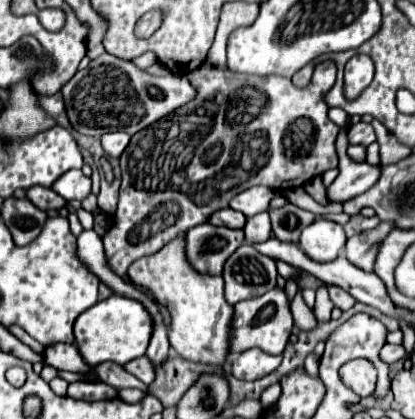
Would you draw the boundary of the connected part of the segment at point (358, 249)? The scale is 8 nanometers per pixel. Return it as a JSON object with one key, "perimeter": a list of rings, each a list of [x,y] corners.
{"perimeter":[[[381,223],[377,229],[355,235],[351,239],[347,239],[345,245],[345,257],[355,265],[361,267],[363,271],[373,271],[373,261],[377,255],[377,245],[381,243],[381,239],[393,229],[391,223]]]}

